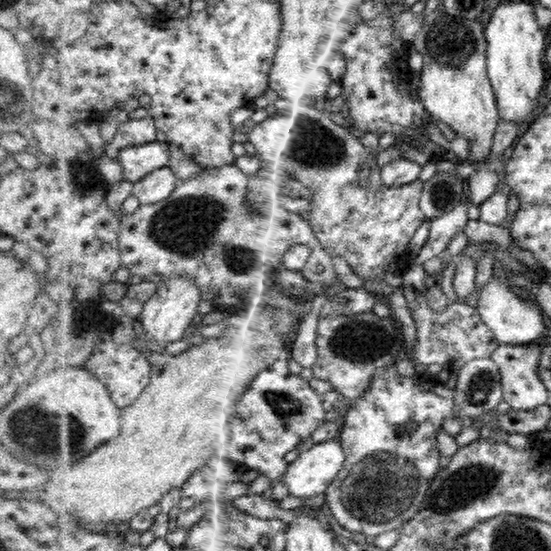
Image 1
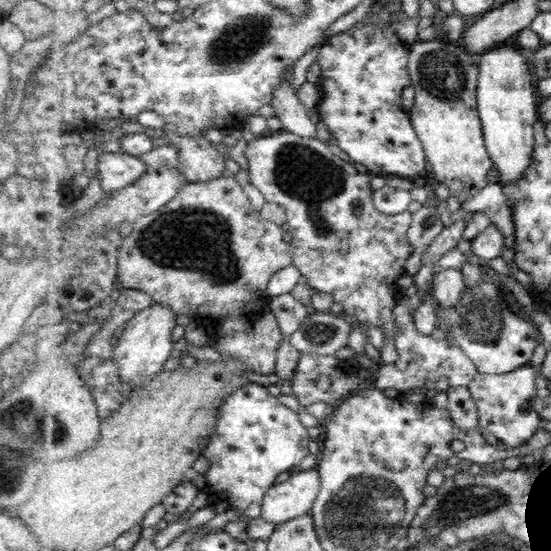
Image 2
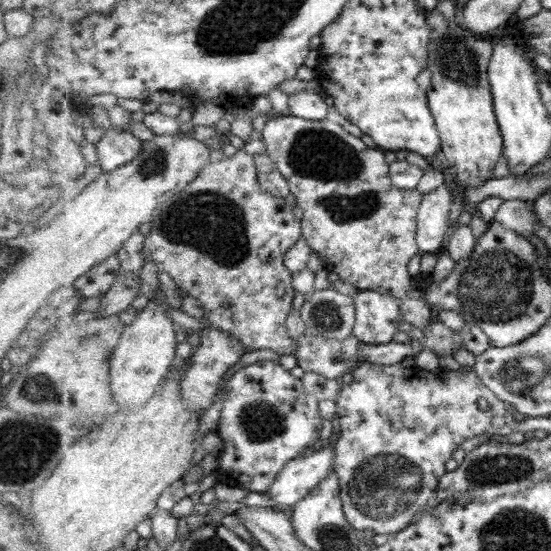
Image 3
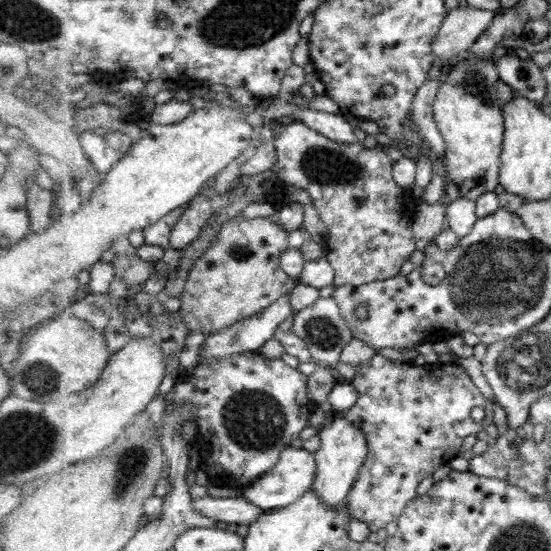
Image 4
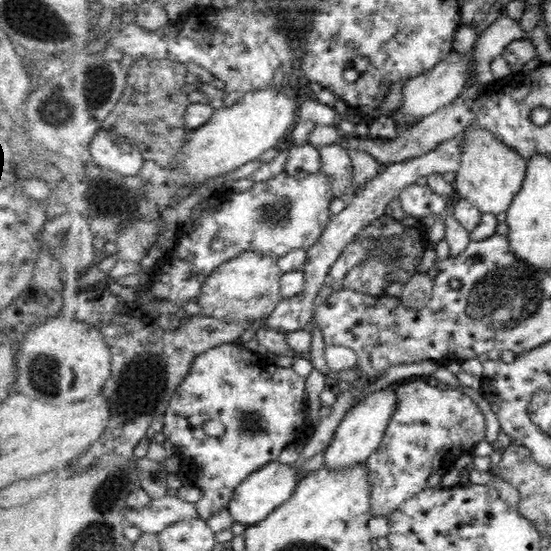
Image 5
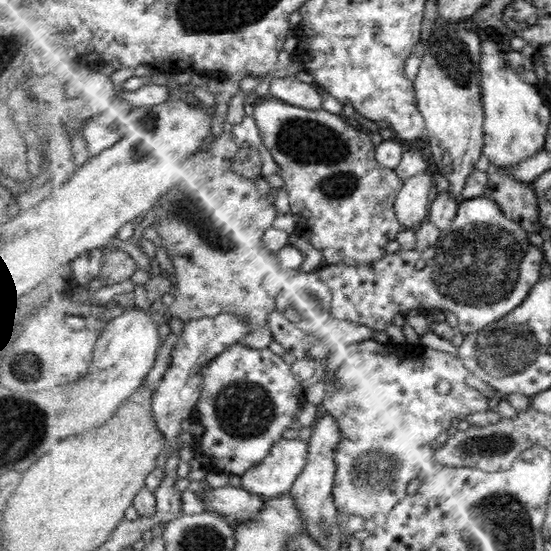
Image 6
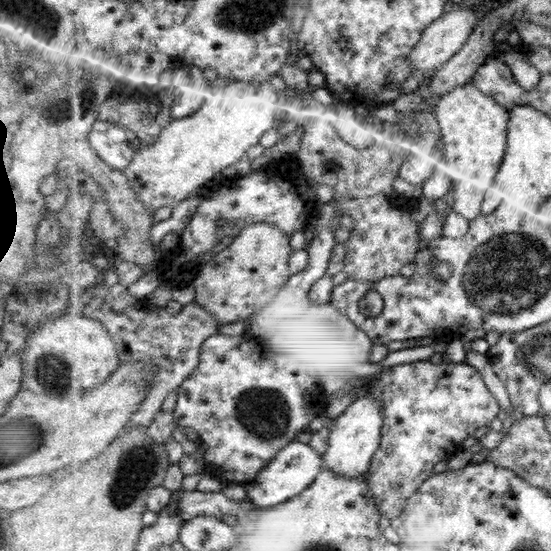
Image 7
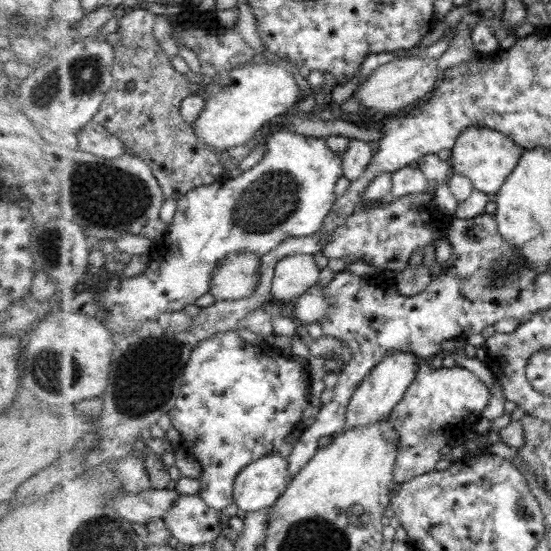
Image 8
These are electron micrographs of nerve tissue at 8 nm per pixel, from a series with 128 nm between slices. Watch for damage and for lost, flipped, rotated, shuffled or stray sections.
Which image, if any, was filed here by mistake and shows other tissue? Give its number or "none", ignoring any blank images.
none

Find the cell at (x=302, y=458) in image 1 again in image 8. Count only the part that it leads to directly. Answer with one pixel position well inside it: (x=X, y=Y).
(x=261, y=486)

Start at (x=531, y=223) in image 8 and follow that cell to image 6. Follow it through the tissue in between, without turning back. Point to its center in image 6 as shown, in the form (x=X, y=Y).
(x=517, y=116)

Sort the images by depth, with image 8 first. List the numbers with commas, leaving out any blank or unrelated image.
8, 5, 7, 4, 6, 3, 2, 1

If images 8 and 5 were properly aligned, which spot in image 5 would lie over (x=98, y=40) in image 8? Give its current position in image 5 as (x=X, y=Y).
(x=114, y=44)

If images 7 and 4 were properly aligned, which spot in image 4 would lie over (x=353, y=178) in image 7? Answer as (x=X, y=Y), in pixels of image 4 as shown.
(x=344, y=182)

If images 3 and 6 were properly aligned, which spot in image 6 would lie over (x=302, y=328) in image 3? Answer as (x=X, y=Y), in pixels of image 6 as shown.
(x=291, y=315)

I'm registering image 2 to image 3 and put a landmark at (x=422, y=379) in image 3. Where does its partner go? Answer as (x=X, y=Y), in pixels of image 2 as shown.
(x=407, y=403)

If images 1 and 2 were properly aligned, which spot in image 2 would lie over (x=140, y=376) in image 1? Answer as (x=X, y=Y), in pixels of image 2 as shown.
(x=127, y=389)

